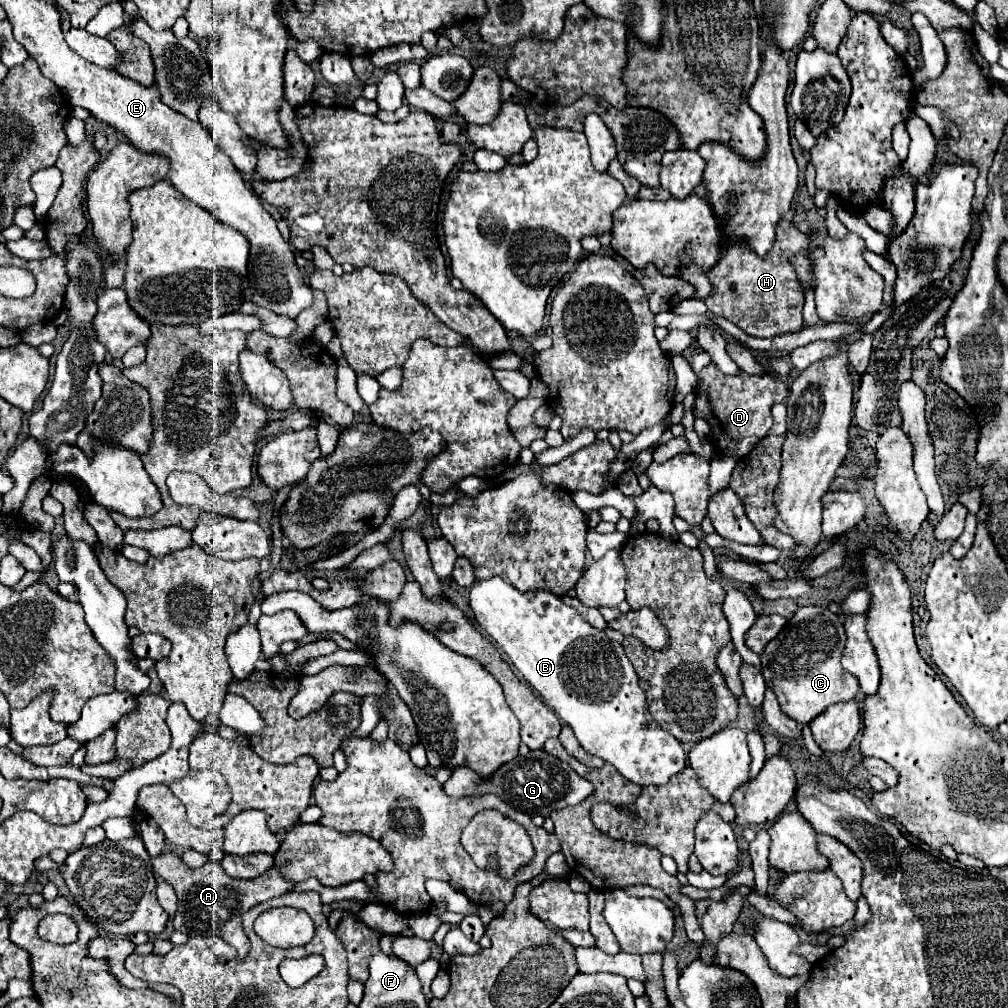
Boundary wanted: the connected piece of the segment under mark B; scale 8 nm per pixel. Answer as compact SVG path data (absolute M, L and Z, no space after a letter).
M491 578L477 582L469 592L469 606L477 624L503 648L513 666L525 676L525 680L541 694L545 704L571 726L585 752L603 758L619 768L619 772L639 786L661 786L671 776L685 768L685 752L681 742L655 724L647 710L645 690L639 686L639 676L623 652L623 646L609 640L603 630L593 628L579 616L577 610L563 604L561 596L553 592L519 592L503 578Z

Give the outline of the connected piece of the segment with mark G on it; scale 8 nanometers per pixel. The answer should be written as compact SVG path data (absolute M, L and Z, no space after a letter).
M531 750L529 756L525 756L525 758L517 756L513 762L501 766L489 780L481 780L475 772L471 772L471 768L461 766L461 768L453 770L451 778L443 784L443 792L447 792L447 796L451 796L451 798L495 794L519 812L525 812L529 816L541 814L547 818L551 812L565 808L565 806L575 806L581 800L585 800L587 796L591 796L593 786L585 778L577 776L577 772L573 772L573 768L567 762L563 762L555 756L549 756L543 750Z

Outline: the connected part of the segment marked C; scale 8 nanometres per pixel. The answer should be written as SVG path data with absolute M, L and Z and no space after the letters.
M823 604L799 608L783 626L783 632L771 640L761 652L761 672L767 686L777 694L781 710L799 724L809 724L831 704L853 700L859 692L855 676L841 668L845 648L843 618L833 614Z

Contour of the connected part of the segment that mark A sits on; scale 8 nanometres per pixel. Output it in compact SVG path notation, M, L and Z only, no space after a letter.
M163 852L163 854L155 856L155 858L151 858L151 864L153 864L153 870L159 876L163 876L175 888L175 894L177 894L177 912L173 916L175 930L179 930L179 932L183 932L187 936L211 936L211 934L217 934L229 946L233 946L237 950L239 960L243 960L247 956L247 952L249 952L249 940L247 940L247 936L245 936L245 932L241 928L241 916L249 908L253 908L253 906L257 906L257 904L261 904L261 902L265 902L269 898L281 896L281 894L285 894L287 890L293 888L293 882L287 882L285 878L281 878L281 874L275 868L271 868L267 874L263 874L263 876L259 876L255 880L237 880L237 878L227 876L223 872L223 868L221 868L221 862L211 860L211 858L207 858L207 862L201 868L193 870L175 852Z

